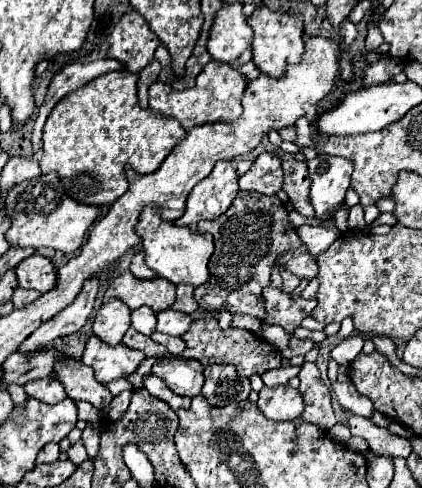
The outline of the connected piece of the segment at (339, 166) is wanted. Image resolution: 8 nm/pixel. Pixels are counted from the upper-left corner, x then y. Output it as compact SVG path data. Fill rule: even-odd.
M318 155L308 161L308 171L312 177L310 201L314 203L316 217L330 217L336 207L344 203L352 175L352 161L334 155Z

